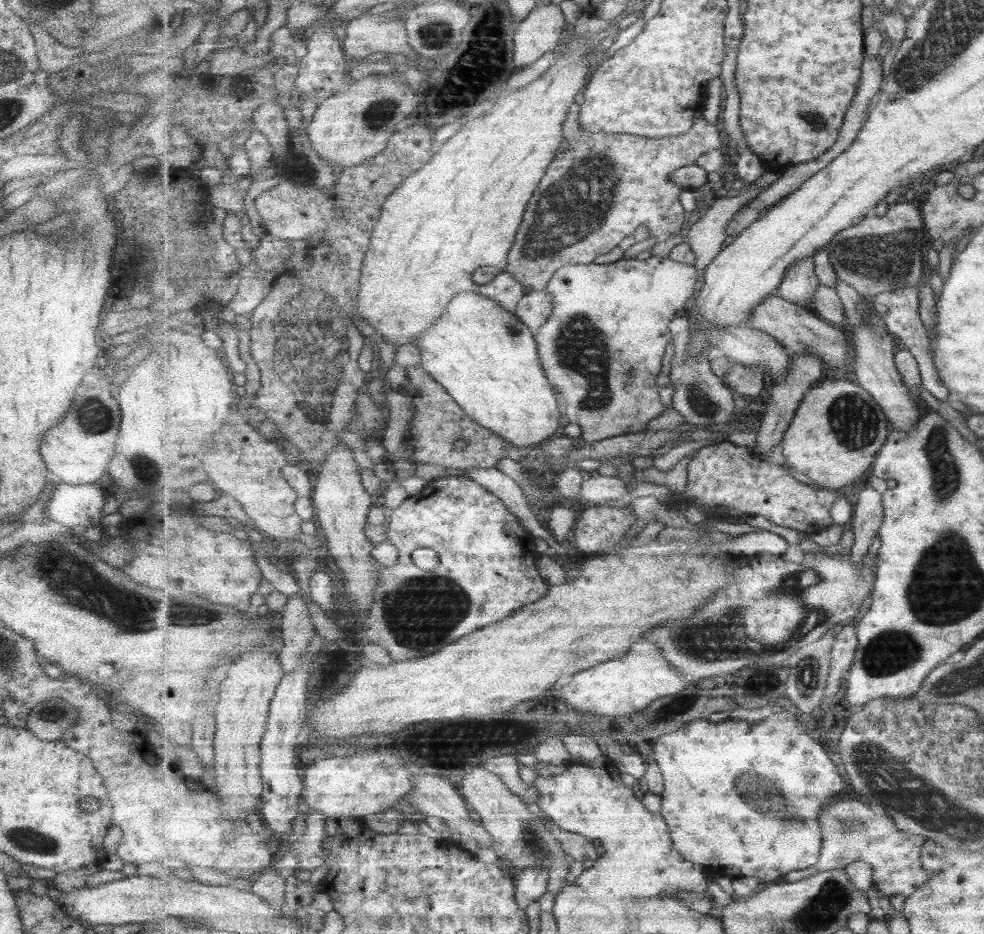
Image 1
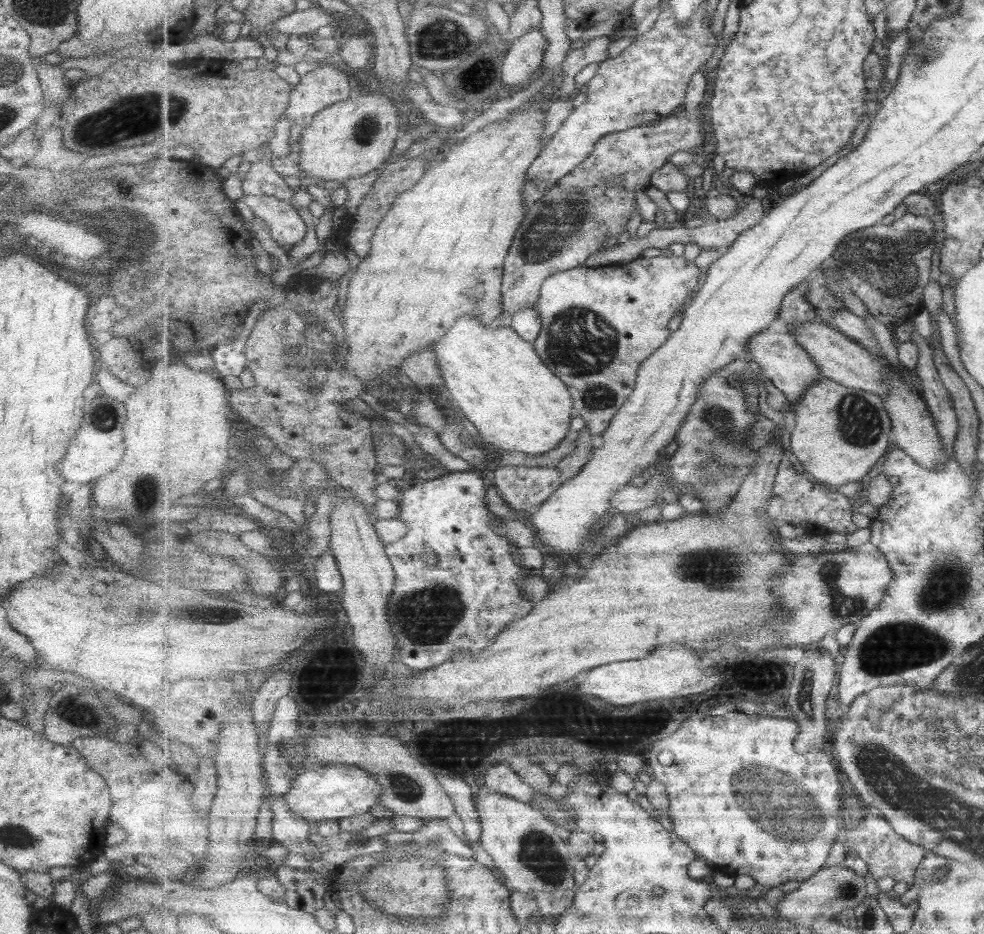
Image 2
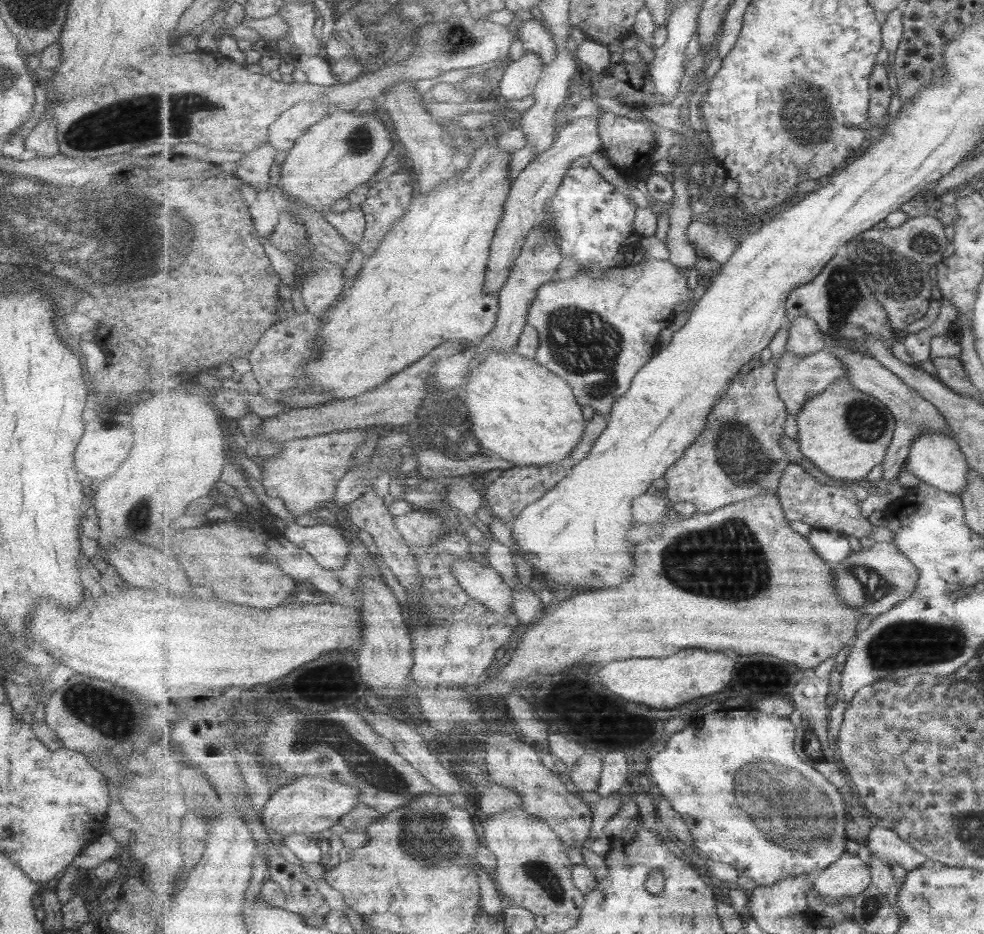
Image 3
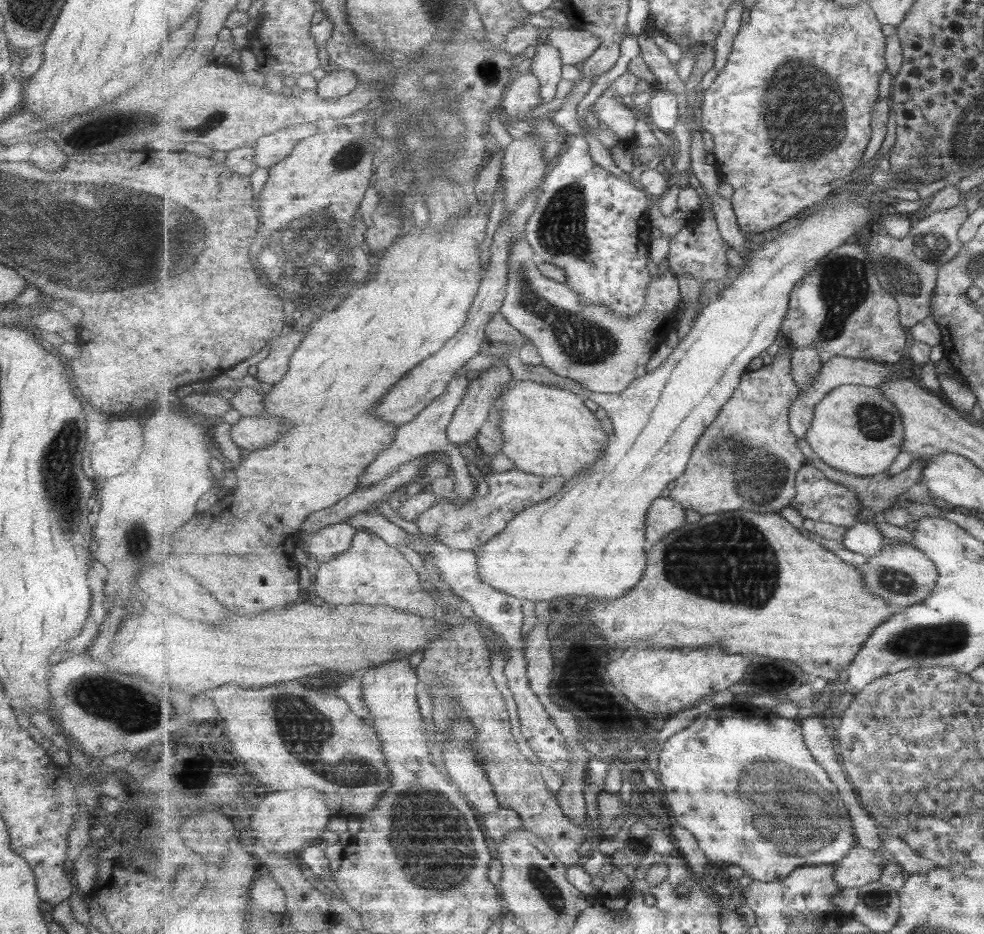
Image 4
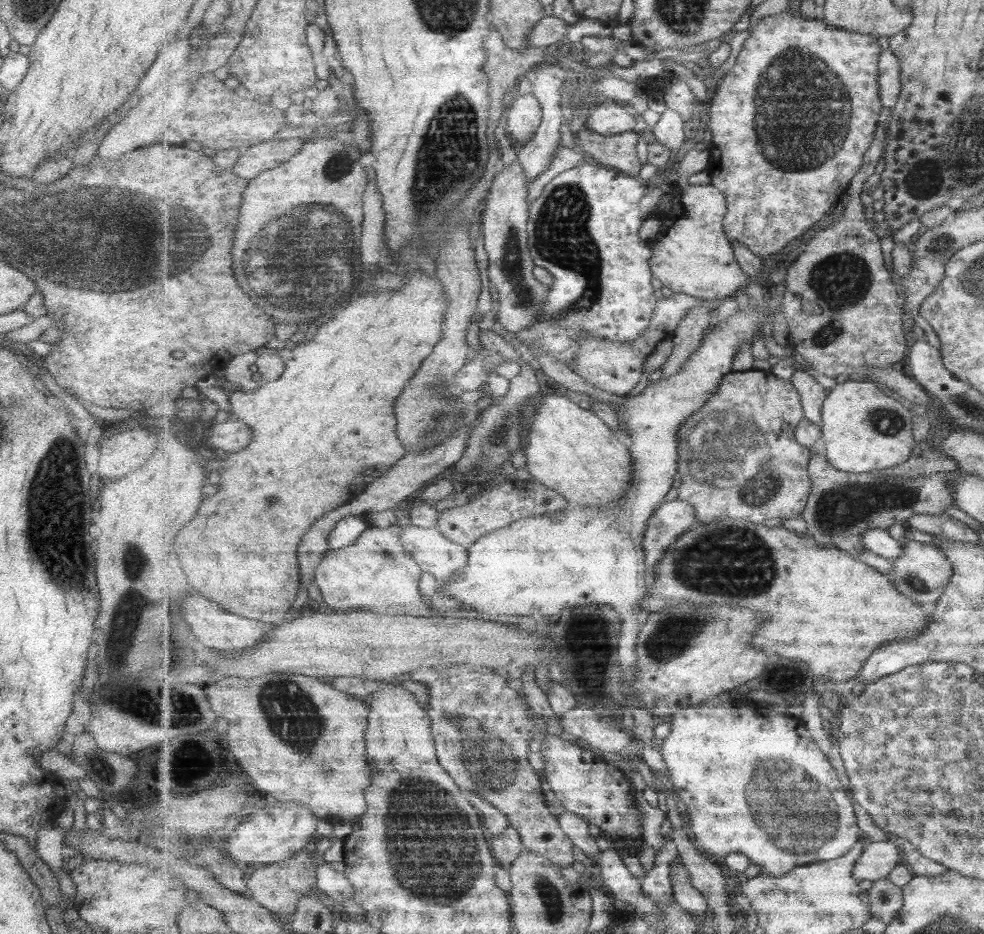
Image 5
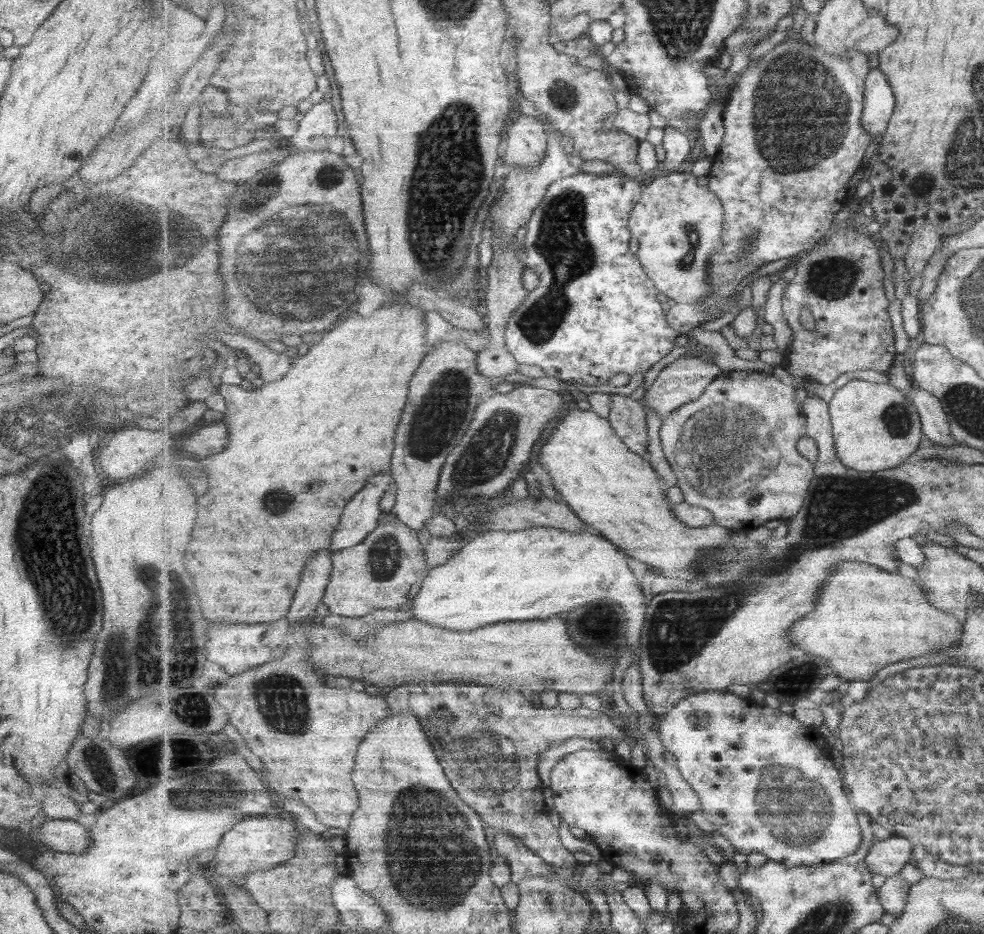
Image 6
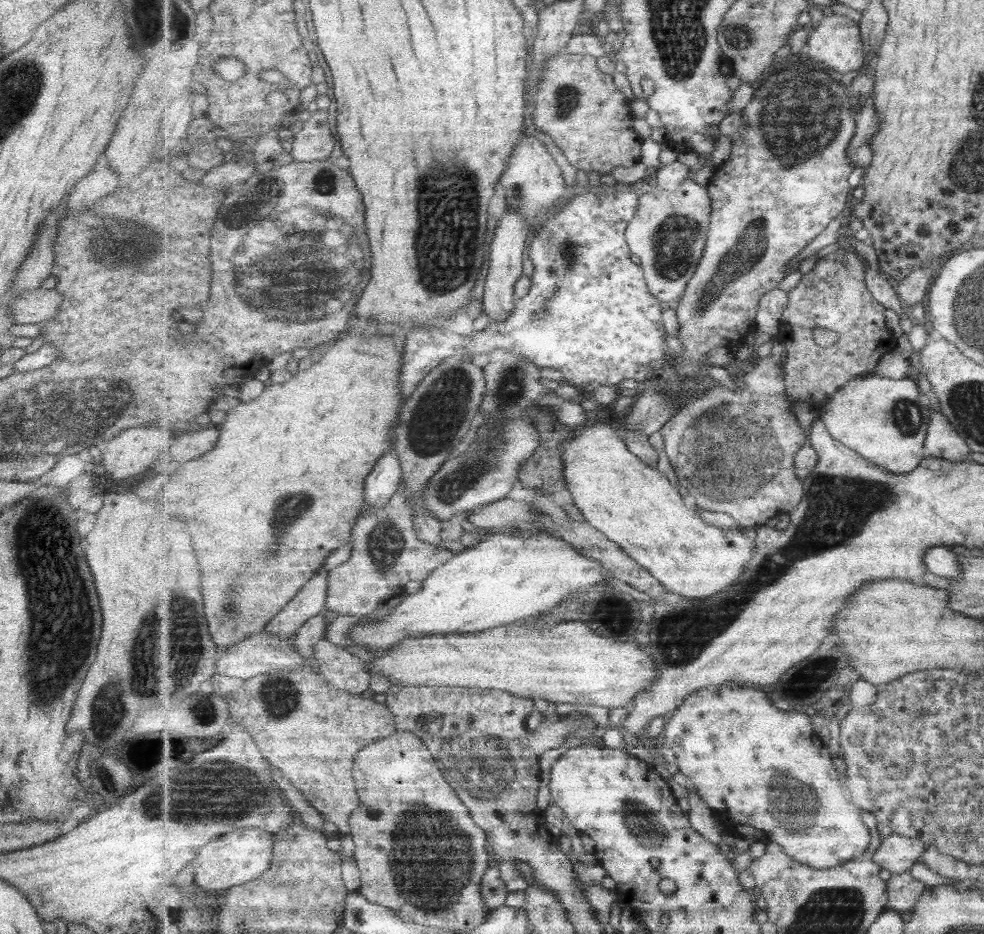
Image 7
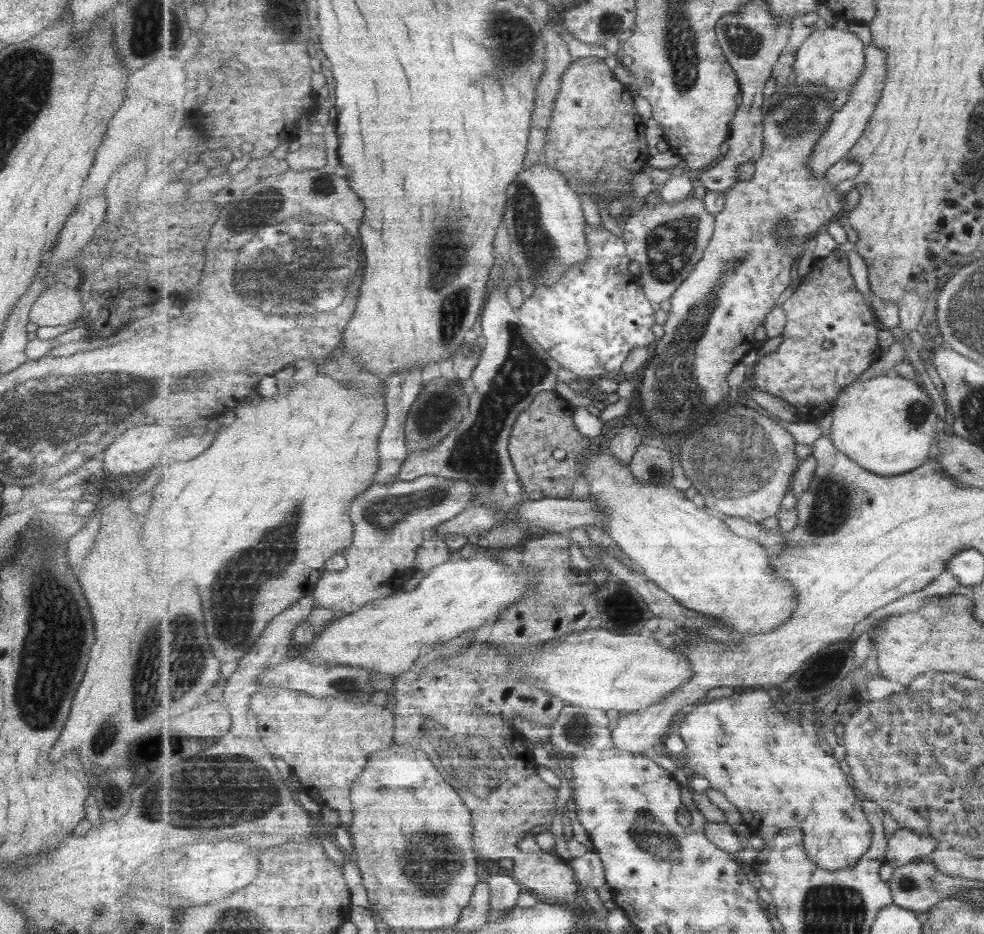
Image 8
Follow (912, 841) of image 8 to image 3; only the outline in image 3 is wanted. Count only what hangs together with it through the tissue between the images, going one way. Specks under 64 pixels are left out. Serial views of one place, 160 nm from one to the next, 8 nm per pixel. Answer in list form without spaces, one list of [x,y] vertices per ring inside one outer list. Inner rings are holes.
[[[849,851],[825,871],[814,875],[813,890],[828,902],[840,903],[865,892],[872,884],[870,865]]]

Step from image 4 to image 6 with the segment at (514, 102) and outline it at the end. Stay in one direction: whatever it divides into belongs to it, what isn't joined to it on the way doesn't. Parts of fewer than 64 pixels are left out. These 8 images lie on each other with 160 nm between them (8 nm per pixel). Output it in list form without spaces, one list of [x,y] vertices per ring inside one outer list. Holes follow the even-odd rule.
[[[514,115],[504,137],[506,166],[533,169],[546,157],[548,132],[546,121],[541,117]]]

